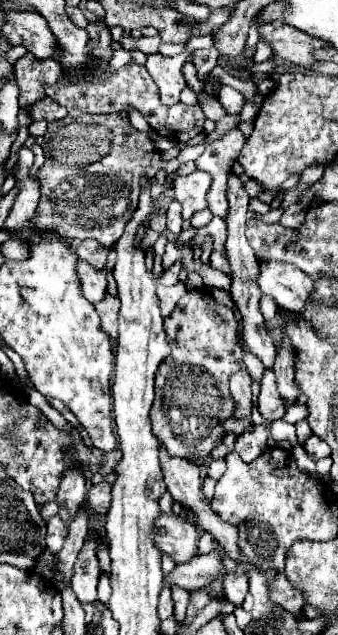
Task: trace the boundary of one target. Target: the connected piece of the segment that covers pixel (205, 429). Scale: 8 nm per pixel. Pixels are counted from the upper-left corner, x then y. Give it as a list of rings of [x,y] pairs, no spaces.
[[[188,290],[176,310],[164,320],[172,354],[156,372],[156,398],[152,404],[152,432],[164,444],[170,456],[208,456],[222,440],[222,424],[232,416],[232,396],[228,390],[230,376],[242,366],[242,348],[236,340],[238,322],[232,308],[216,302],[204,290]]]

